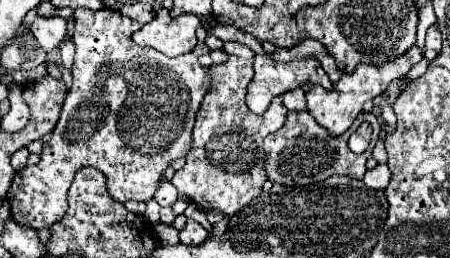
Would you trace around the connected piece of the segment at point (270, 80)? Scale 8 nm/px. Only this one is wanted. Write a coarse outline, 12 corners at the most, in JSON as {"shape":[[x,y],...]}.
{"shape":[[255,55],[247,107],[257,115],[273,97],[303,83],[333,89],[315,59],[275,63]]}

